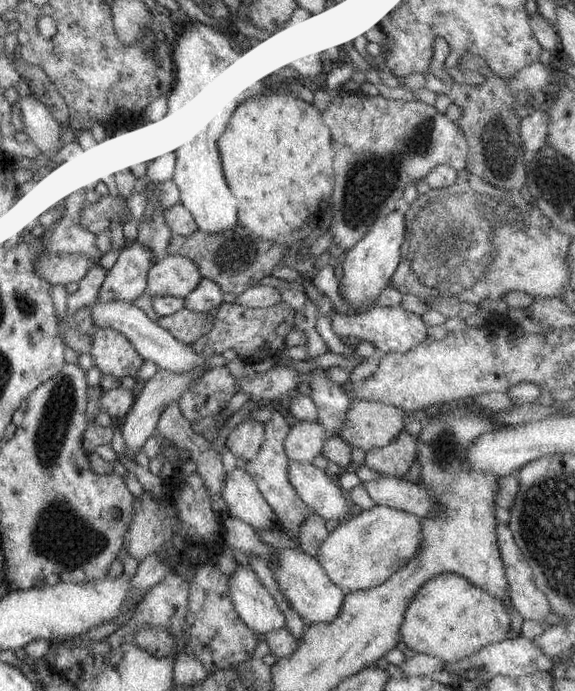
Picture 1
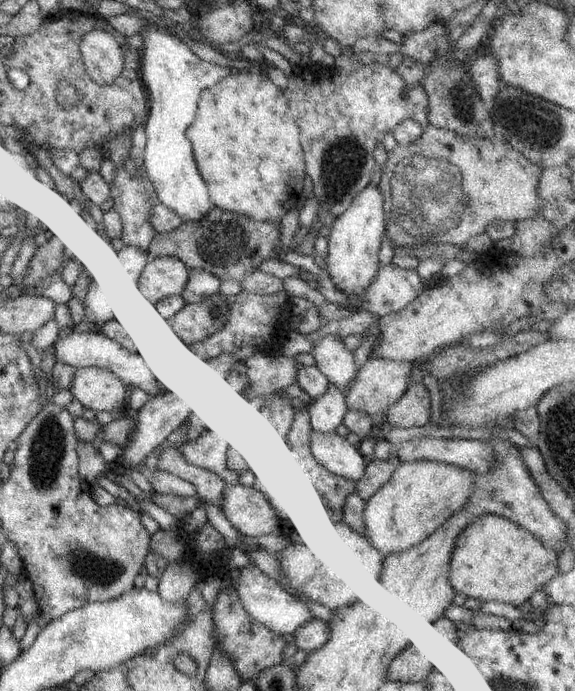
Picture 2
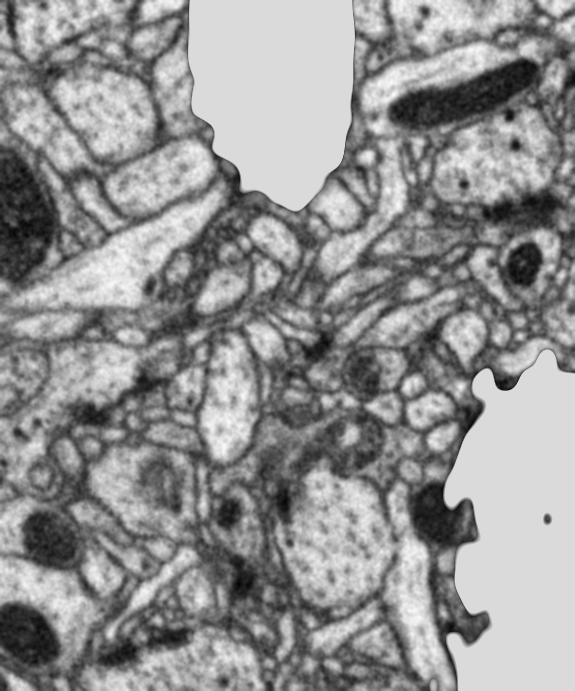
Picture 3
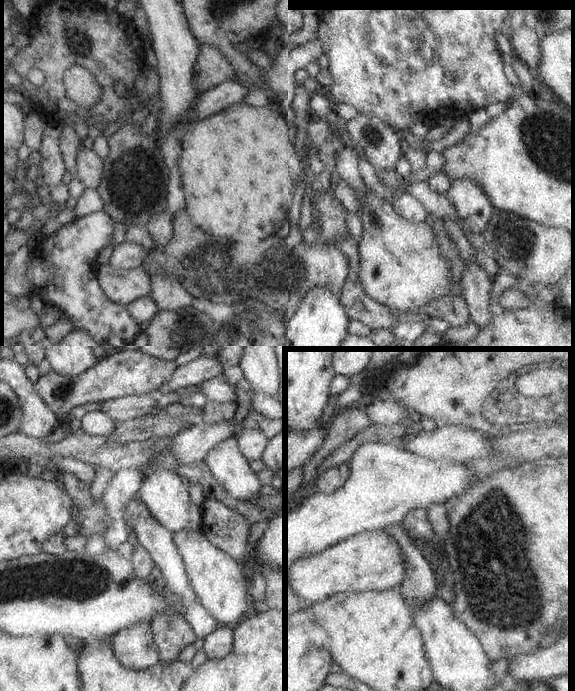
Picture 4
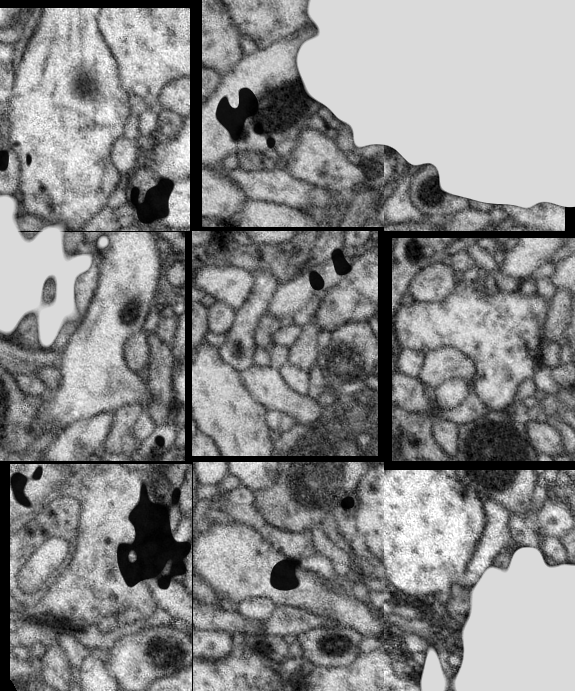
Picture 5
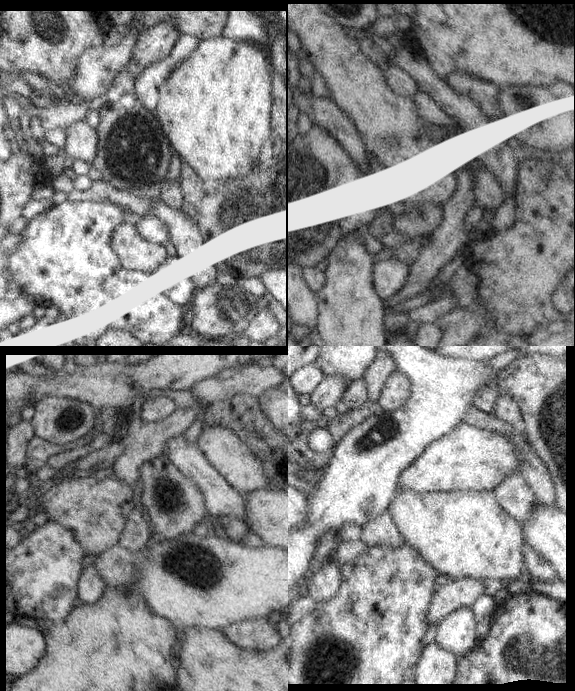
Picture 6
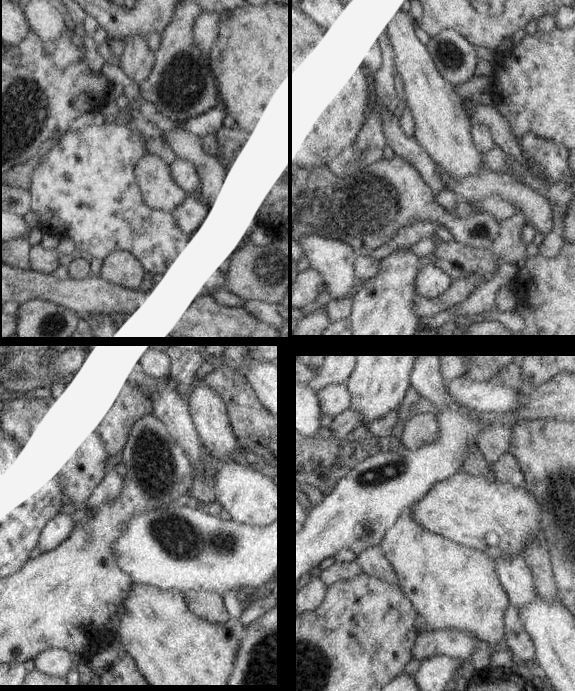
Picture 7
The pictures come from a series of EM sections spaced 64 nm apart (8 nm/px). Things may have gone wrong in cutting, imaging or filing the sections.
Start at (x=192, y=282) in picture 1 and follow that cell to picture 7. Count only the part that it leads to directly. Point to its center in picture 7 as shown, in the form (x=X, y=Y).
(x=157, y=191)

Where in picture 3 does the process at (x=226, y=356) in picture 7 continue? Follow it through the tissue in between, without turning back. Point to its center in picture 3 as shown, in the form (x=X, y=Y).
(x=269, y=234)

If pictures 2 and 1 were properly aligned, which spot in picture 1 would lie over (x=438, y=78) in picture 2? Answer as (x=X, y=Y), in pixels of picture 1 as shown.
(x=482, y=127)

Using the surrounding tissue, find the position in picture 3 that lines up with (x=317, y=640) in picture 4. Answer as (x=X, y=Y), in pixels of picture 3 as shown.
(x=168, y=103)

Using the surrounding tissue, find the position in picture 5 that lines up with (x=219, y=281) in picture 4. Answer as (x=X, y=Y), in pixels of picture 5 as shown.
(x=354, y=417)

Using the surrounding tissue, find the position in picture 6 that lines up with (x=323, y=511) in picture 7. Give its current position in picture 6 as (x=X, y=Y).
(x=320, y=495)

